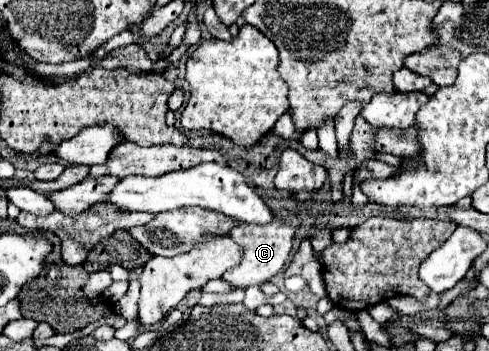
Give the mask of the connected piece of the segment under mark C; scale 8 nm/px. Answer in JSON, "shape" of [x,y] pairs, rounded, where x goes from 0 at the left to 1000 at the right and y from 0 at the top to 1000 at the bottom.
{"shape":[[[573,601],[564,607],[564,630],[552,630],[548,641],[507,641],[499,630],[487,635],[487,647],[474,652],[474,681],[499,704],[499,732],[495,749],[474,761],[454,783],[470,812],[479,818],[511,818],[511,812],[532,812],[540,801],[552,801],[564,778],[573,778],[593,738],[593,709],[597,709],[597,681],[605,652],[613,647],[613,618],[605,607],[593,607],[589,618],[577,618]]]}

